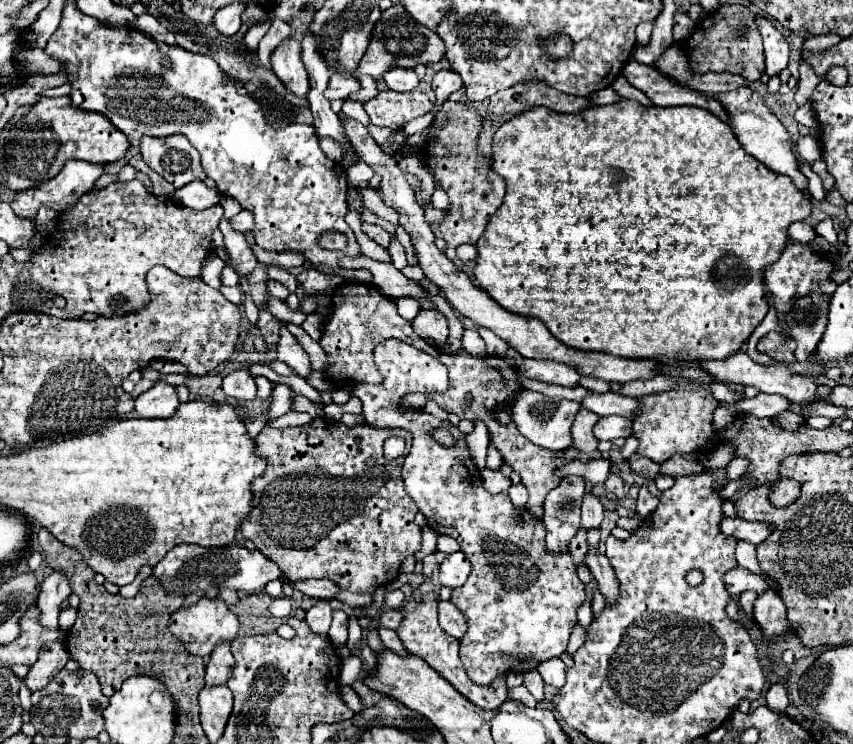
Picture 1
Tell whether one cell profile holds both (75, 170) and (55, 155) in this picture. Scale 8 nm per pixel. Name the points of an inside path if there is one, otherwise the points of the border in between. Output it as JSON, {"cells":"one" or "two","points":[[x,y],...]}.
{"cells":"two","points":[[17,192],[31,189],[53,179],[62,171],[68,161],[74,159],[89,161],[90,163],[103,166]]}

